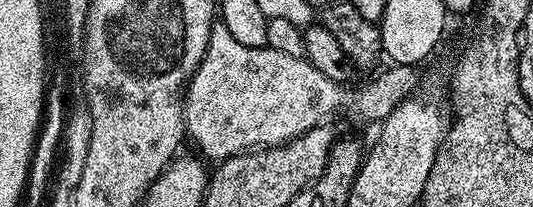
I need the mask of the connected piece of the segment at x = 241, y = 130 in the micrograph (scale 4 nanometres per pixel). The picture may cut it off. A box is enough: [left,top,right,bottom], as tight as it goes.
[184,22,417,161]

